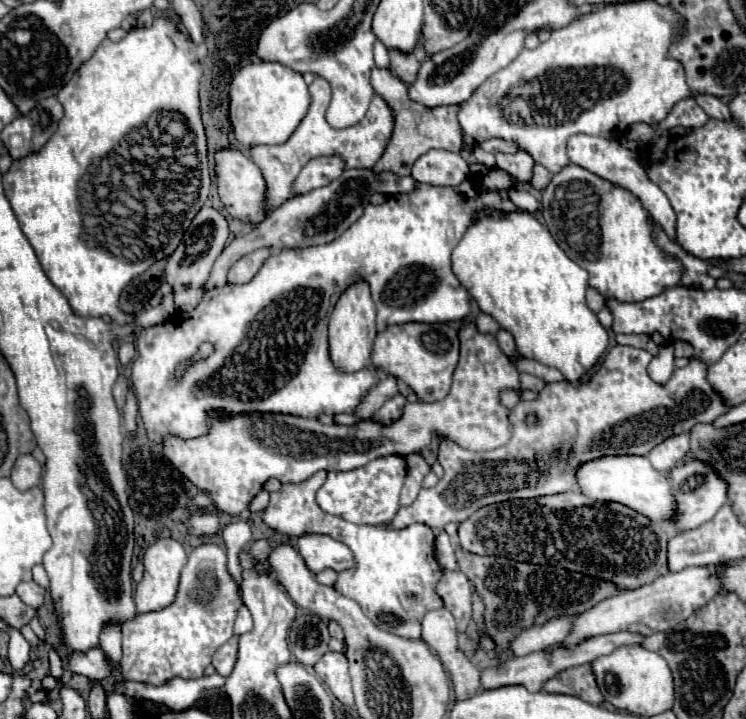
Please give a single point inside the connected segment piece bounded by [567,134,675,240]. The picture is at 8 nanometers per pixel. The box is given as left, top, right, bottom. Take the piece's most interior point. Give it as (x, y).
(606, 158)

